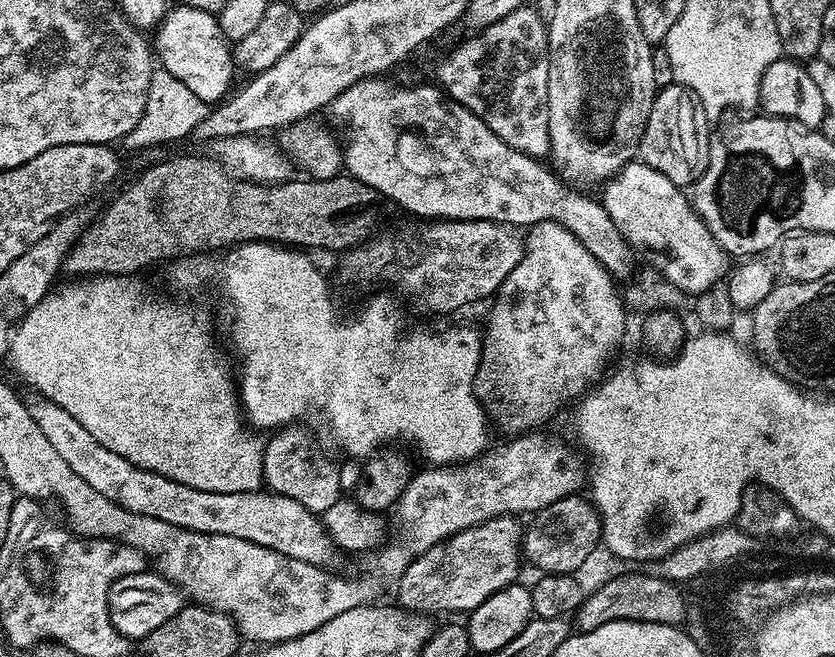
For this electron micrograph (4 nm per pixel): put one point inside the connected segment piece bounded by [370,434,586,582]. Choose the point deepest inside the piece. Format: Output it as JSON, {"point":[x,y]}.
{"point":[530,473]}

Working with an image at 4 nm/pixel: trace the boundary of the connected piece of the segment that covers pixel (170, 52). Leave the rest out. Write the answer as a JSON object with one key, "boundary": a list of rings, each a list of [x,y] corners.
{"boundary":[[[182,2],[177,3],[177,8],[176,5],[169,7],[164,13],[164,19],[160,21],[154,35],[154,52],[159,67],[189,87],[199,101],[212,106],[229,95],[228,83],[232,80],[234,69],[234,48],[224,36],[220,21],[213,13],[186,6]]]}

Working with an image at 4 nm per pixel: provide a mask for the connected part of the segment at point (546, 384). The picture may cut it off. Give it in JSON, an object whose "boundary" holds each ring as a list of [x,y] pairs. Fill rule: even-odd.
{"boundary":[[[543,220],[531,225],[526,232],[526,247],[522,262],[518,262],[518,266],[507,275],[506,280],[504,280],[491,301],[491,304],[493,304],[488,316],[487,328],[484,329],[482,336],[480,366],[476,371],[477,395],[484,400],[490,397],[500,399],[507,408],[507,414],[510,415],[509,422],[520,428],[518,430],[528,430],[531,429],[528,427],[536,426],[548,419],[566,400],[572,397],[575,399],[586,392],[592,383],[601,379],[607,369],[608,360],[621,344],[626,332],[626,314],[628,315],[628,310],[619,287],[616,288],[615,285],[617,286],[615,279],[598,262],[598,258],[594,258],[594,254],[590,254],[590,250],[586,250],[586,246],[582,246],[582,242],[578,242],[578,238],[574,238],[574,234],[566,226],[562,226],[553,220]]]}

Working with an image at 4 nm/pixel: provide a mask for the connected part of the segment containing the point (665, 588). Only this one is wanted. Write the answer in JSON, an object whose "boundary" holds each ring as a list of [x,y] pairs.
{"boundary":[[[624,572],[621,576],[612,576],[605,584],[589,591],[574,613],[574,624],[581,633],[598,630],[598,626],[608,626],[610,622],[654,622],[658,626],[665,624],[683,625],[687,618],[689,601],[680,593],[681,585],[664,579],[659,574],[651,576],[648,572]]]}

